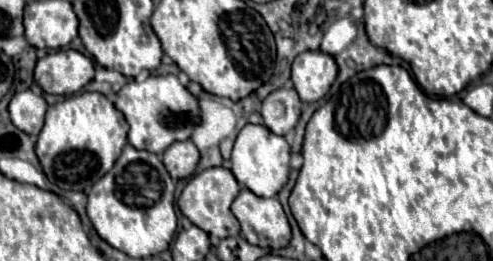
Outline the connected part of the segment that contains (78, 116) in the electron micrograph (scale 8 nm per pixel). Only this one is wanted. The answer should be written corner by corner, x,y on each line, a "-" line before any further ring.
83,92
65,98
47,108
45,126
37,140
37,156
43,170
55,186
63,190
89,192
91,186
103,178
127,144
125,116
99,92

